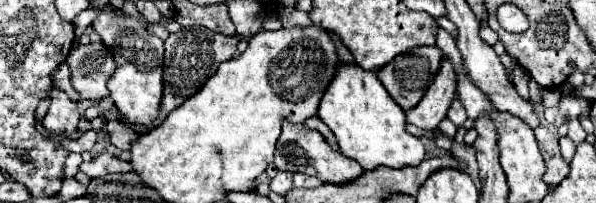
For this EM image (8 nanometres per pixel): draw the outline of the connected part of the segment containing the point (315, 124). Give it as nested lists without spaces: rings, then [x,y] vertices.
[[[317,116],[315,118],[309,118],[309,122],[305,122],[305,126],[307,128],[311,128],[311,130],[317,130],[327,142],[329,142],[329,146],[333,148],[333,150],[339,150],[339,146],[337,146],[337,140],[335,140],[335,136],[333,136],[333,132],[327,128],[327,124],[323,122],[323,120],[319,120]]]

